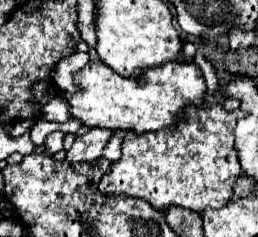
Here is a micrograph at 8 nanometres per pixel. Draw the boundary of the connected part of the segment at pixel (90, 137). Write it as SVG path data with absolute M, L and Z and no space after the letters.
M88 130L86 134L76 136L72 148L66 152L66 162L70 164L80 164L80 162L94 162L102 156L102 150L112 136L110 130Z

